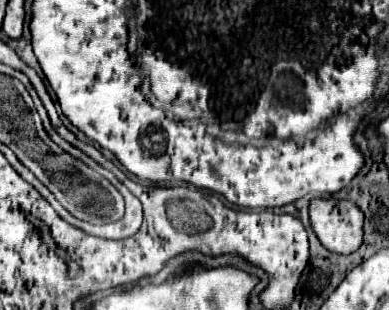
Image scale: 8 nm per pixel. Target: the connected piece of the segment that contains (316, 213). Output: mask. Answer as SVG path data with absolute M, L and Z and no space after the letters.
M313 198L309 202L311 228L321 244L339 254L351 254L363 240L363 212L351 200Z

